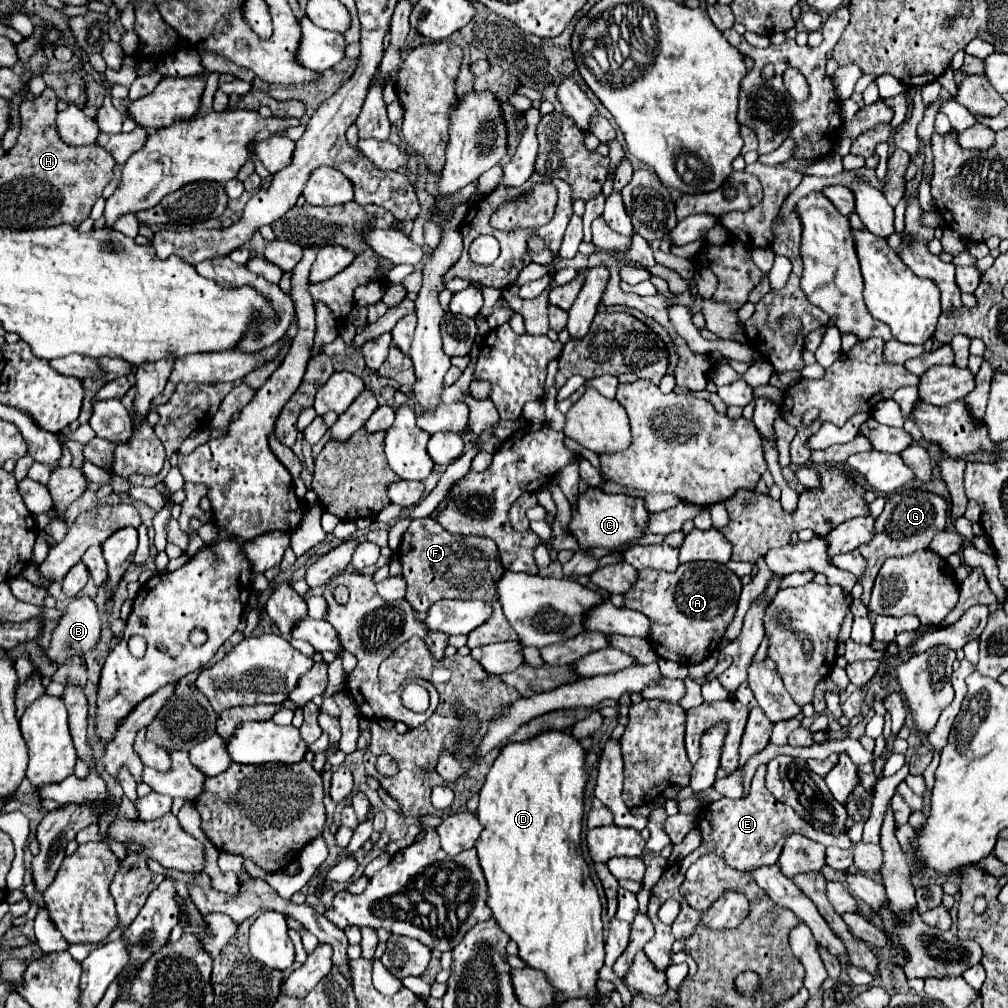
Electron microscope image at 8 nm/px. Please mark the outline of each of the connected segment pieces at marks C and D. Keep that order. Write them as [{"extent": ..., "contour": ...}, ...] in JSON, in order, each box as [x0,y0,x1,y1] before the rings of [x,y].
[{"extent":[568,488,650,550],"contour":[[[588,488],[578,496],[576,506],[572,508],[572,520],[568,532],[578,540],[580,548],[602,546],[608,550],[620,550],[634,538],[646,534],[650,512],[644,504],[644,498],[634,498],[626,494],[604,494],[598,488]]]},{"extent":[476,730,604,1002],"contour":[[[544,730],[522,742],[500,748],[484,786],[480,788],[478,820],[484,830],[476,842],[478,860],[488,882],[488,906],[500,928],[518,944],[520,958],[542,970],[556,986],[556,1002],[576,996],[596,996],[598,970],[604,965],[602,902],[582,856],[580,830],[584,818],[584,792],[588,784],[586,750],[568,732]]]}]

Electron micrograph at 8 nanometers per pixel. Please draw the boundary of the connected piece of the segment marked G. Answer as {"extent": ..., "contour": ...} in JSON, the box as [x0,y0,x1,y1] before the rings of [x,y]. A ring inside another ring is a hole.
{"extent":[860,488,946,604],"contour":[[[902,488],[896,490],[892,496],[888,496],[886,500],[886,508],[884,512],[876,518],[876,534],[874,538],[860,546],[860,554],[866,558],[868,568],[864,578],[860,580],[860,584],[864,586],[864,594],[862,594],[862,602],[868,604],[870,600],[870,592],[872,592],[872,584],[880,572],[880,566],[892,558],[892,556],[908,556],[916,550],[928,548],[932,538],[936,536],[936,532],[946,528],[946,502],[930,492],[922,492],[922,490],[910,490],[910,488]]]}

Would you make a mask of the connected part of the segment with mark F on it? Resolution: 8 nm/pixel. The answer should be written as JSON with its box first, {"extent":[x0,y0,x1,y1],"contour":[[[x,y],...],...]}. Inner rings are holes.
{"extent":[400,518,504,616],"contour":[[[434,518],[414,520],[400,542],[402,578],[408,584],[406,600],[424,616],[426,610],[442,598],[492,602],[496,596],[496,578],[504,576],[496,544],[490,538],[452,536]]]}

